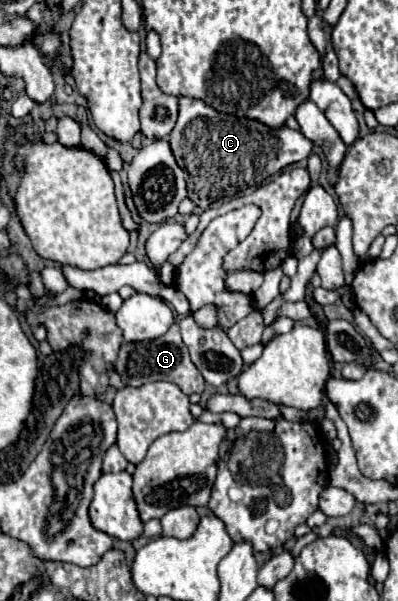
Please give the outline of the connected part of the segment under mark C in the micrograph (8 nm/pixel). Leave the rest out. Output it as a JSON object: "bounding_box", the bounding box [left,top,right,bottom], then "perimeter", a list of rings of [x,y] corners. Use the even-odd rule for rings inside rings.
{"bounding_box":[169,96,313,210],"perimeter":[[[187,96],[179,98],[179,118],[175,130],[169,134],[169,144],[175,148],[175,156],[181,148],[181,158],[191,178],[189,200],[203,210],[215,200],[231,198],[245,188],[255,188],[267,180],[267,176],[277,174],[293,162],[309,158],[313,152],[313,142],[299,130],[287,126],[271,128],[259,120],[223,114],[199,98]]]}

